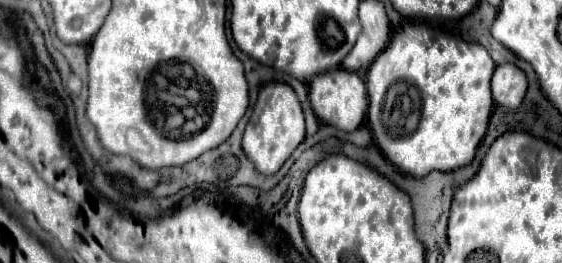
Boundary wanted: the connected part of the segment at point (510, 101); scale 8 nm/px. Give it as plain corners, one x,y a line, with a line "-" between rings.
511,62
499,64
493,72
491,90
495,104
505,108
517,108
527,90
527,76
519,66

